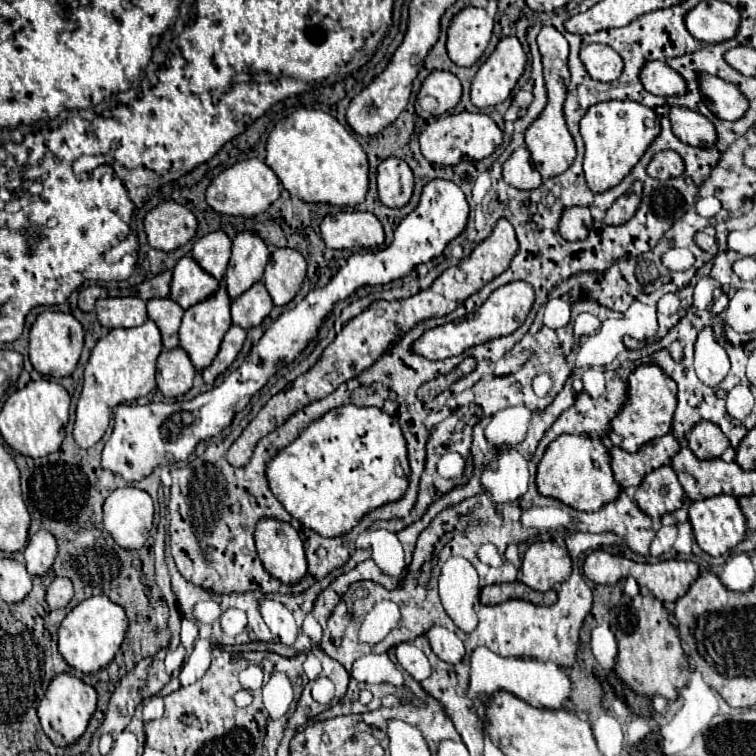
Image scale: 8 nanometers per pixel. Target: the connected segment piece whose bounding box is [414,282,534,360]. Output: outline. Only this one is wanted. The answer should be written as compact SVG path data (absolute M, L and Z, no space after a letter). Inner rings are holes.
M510 282L510 284L494 290L490 294L490 298L474 314L468 314L466 318L460 318L456 322L448 322L444 326L428 330L414 344L414 350L418 350L418 354L422 354L430 360L444 360L450 356L460 356L464 350L468 350L472 346L512 334L526 320L532 304L534 304L534 288L528 282Z

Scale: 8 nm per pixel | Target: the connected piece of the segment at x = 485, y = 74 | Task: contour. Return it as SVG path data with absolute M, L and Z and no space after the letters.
M518 38L500 40L472 82L472 104L478 108L504 102L526 68L526 52Z

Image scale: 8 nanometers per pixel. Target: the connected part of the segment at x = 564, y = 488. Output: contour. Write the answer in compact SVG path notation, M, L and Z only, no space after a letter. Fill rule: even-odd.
M562 434L548 444L540 464L536 484L540 494L552 496L574 510L596 512L604 504L614 502L620 494L620 484L614 482L610 468L610 454L602 440L592 440L576 434Z

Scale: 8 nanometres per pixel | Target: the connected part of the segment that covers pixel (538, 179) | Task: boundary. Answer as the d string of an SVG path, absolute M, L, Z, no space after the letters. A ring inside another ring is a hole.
M518 148L504 162L502 174L504 174L504 180L518 190L534 190L534 188L540 188L544 182L526 148Z

